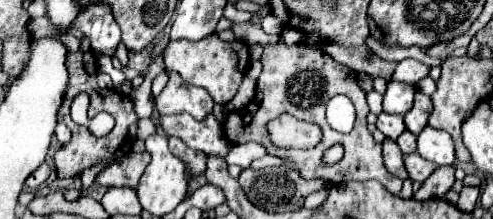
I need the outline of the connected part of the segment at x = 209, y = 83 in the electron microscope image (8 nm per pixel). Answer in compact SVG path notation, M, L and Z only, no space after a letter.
M211 33L201 41L187 41L187 39L171 41L163 53L163 59L167 71L179 73L181 79L189 85L203 87L217 105L225 105L235 97L245 77L245 69L249 63L249 47L237 39L225 43L217 37L217 33Z

